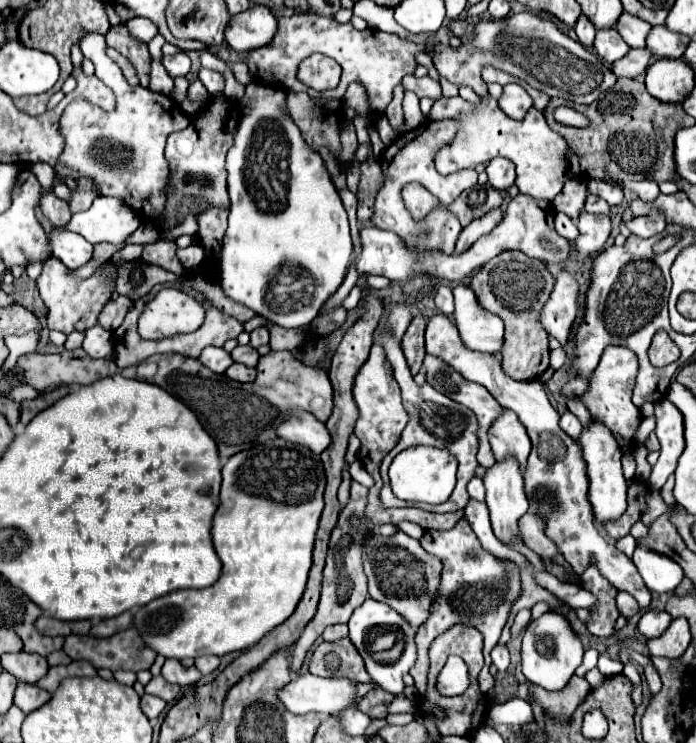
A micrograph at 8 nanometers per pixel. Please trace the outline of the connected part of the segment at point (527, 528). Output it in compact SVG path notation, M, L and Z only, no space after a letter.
M525 513L519 521L519 533L523 543L533 549L541 559L553 559L559 551L553 541L545 535L545 521L533 513Z

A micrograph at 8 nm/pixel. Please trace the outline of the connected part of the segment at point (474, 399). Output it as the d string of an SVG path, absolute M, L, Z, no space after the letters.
M425 355L423 369L427 375L427 383L433 389L447 391L445 395L449 395L453 401L469 407L477 415L479 423L487 423L487 427L479 429L477 437L479 437L479 441L485 441L485 459L481 459L481 465L491 467L493 465L493 451L487 441L487 429L495 421L495 417L499 417L501 405L497 405L497 401L493 399L493 395L485 387L467 381L461 373L451 369L451 365L445 365L445 361L441 361L439 357Z

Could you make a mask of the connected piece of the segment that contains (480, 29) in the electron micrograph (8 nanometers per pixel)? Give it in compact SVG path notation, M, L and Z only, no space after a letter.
M523 11L507 19L487 19L473 23L473 41L461 39L461 45L449 47L435 43L431 59L441 77L457 87L471 87L479 97L487 96L487 83L481 79L481 69L493 65L513 77L521 77L531 87L545 91L549 97L563 97L573 103L593 103L603 91L611 89L617 77L611 69L579 41L567 37L551 19Z

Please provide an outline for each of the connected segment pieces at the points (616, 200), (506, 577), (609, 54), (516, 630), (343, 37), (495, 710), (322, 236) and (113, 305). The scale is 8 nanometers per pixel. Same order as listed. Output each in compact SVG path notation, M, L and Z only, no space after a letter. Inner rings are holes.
M589 179L589 181L587 181L587 189L589 189L591 193L595 193L597 197L605 199L611 207L621 205L621 201L623 201L623 191L621 191L621 187L619 187L617 183L611 183L611 181Z
M465 517L447 531L425 531L421 537L421 545L425 551L437 555L443 559L443 573L441 573L441 583L437 589L437 599L433 601L433 609L429 609L429 617L425 625L417 631L417 649L419 649L419 659L417 665L409 671L411 677L415 679L415 687L419 689L419 695L425 697L427 689L427 671L429 671L429 657L427 651L431 647L431 641L437 635L443 635L449 627L457 623L465 623L475 627L483 635L483 651L485 651L485 665L479 673L479 691L489 693L493 689L493 677L489 673L491 665L491 649L497 645L501 631L509 619L513 601L521 595L521 577L519 577L519 567L511 561L501 561L497 557L491 557L491 553L485 553L481 549L473 529L465 521ZM477 549L477 559L469 559L467 553Z
M601 29L601 31L597 31L593 49L607 63L615 63L617 59L625 57L627 51L629 51L629 47L625 45L625 41L621 39L621 35L615 29Z
M521 609L521 611L515 615L515 621L513 621L513 625L511 625L511 637L515 639L515 637L527 627L529 621L531 621L531 611L529 611L529 609Z
M313 13L279 17L277 21L279 21L279 29L277 29L275 39L269 45L259 47L249 53L249 63L253 63L259 73L267 73L269 77L277 79L289 91L311 93L311 89L307 85L297 81L297 67L311 53L323 53L331 59L337 59L343 73L341 73L341 83L335 89L325 91L325 93L315 93L315 97L327 95L327 97L341 99L347 91L347 85L355 81L365 87L367 97L369 97L369 109L377 111L377 113L383 113L385 107L391 103L393 89L401 83L401 79L415 71L415 67L417 67L415 55L423 53L423 51L429 53L429 49L425 45L413 43L409 39L401 39L399 35L373 31L373 29L357 31L351 27L351 23L341 25L331 17L317 17Z
M511 699L507 703L495 703L489 710L494 725L509 724L515 727L523 727L535 721L531 705L525 705L521 699Z
M249 83L245 97L239 101L243 117L235 143L227 155L227 183L231 197L229 227L223 237L215 277L229 299L253 309L257 315L279 327L293 329L309 325L319 315L321 305L343 283L351 263L353 245L347 211L323 159L307 147L301 131L283 111L283 101L285 93L281 89L261 83Z
M117 297L115 301L109 301L109 303L103 307L97 323L99 323L103 329L115 331L115 329L123 323L125 313L127 313L131 307L133 307L133 301L131 301L131 299L127 299L127 297Z

